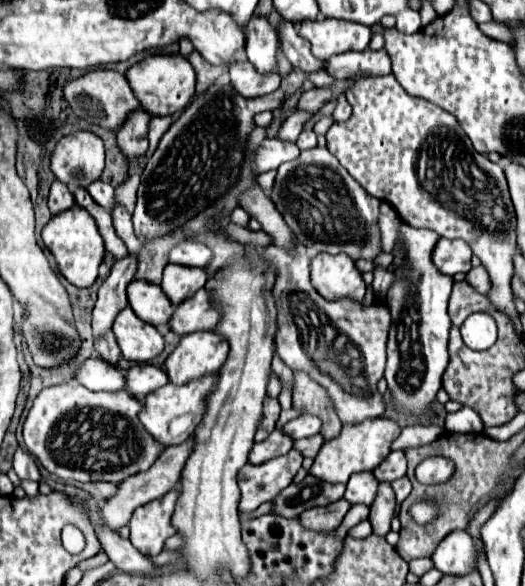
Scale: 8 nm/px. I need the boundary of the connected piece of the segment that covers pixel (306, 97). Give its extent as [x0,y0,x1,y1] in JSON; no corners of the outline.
[297,80,351,114]

